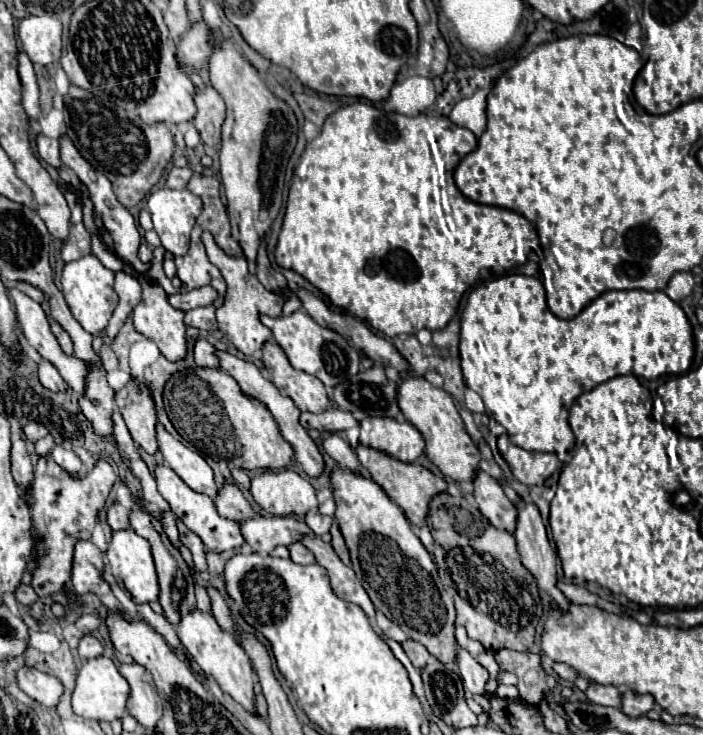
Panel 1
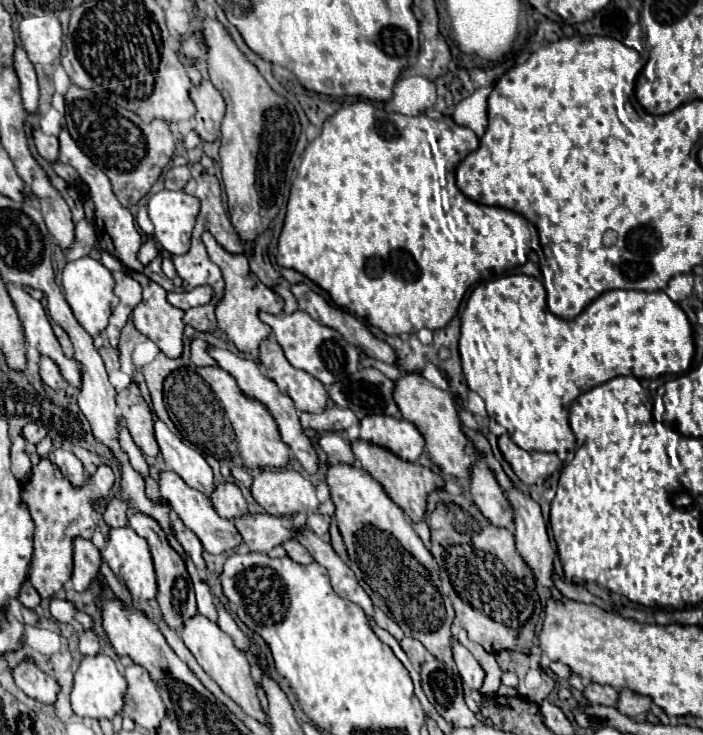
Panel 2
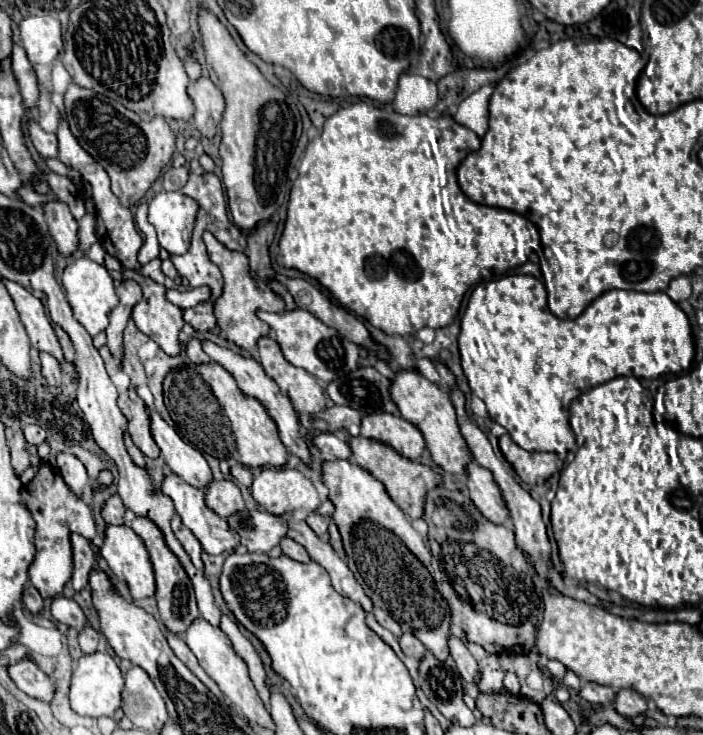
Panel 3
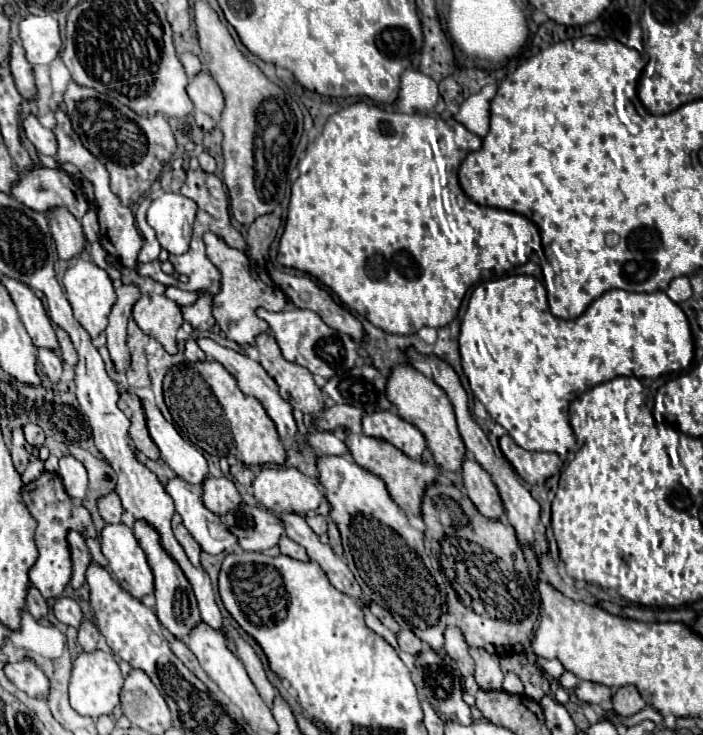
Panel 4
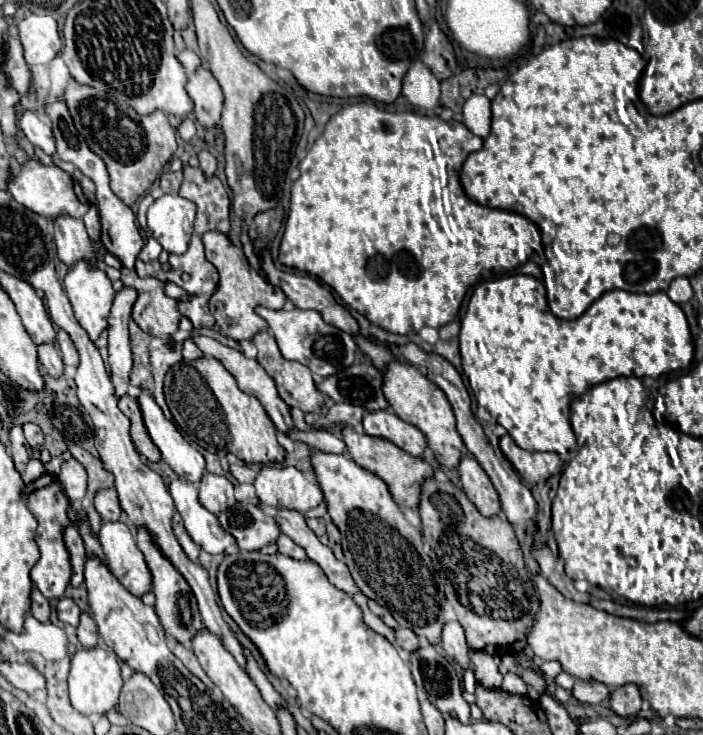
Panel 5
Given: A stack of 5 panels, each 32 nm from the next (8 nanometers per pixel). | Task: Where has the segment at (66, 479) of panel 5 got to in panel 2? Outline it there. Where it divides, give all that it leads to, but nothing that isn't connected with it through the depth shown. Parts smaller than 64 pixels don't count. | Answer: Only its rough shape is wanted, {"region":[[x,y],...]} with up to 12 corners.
{"region":[[58,448],[54,462],[72,484],[86,480],[84,466],[72,452]]}

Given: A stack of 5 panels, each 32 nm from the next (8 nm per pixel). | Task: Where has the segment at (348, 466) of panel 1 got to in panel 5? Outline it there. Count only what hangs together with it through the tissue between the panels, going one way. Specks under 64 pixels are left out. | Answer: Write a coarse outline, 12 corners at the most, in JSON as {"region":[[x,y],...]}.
{"region":[[292,430],[290,438],[328,454],[346,452],[330,430]]}

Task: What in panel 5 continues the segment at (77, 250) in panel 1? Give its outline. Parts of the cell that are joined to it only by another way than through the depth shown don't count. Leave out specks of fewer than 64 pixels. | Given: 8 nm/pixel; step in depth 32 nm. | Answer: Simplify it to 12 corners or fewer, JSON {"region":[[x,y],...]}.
{"region":[[92,206],[84,214],[84,226],[90,240],[100,240],[100,216]]}

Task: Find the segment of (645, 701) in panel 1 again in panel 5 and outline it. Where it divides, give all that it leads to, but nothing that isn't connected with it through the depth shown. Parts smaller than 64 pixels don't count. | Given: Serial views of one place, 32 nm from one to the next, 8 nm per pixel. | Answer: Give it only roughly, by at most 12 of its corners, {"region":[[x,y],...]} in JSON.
{"region":[[634,684],[614,688],[610,706],[618,716],[634,716],[642,708]]}

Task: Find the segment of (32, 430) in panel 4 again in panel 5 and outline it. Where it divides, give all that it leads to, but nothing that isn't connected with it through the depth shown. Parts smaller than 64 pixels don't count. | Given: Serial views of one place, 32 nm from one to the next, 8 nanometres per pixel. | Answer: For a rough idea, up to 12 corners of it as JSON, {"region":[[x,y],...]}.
{"region":[[24,424],[24,436],[32,448],[44,444],[36,424]]}

